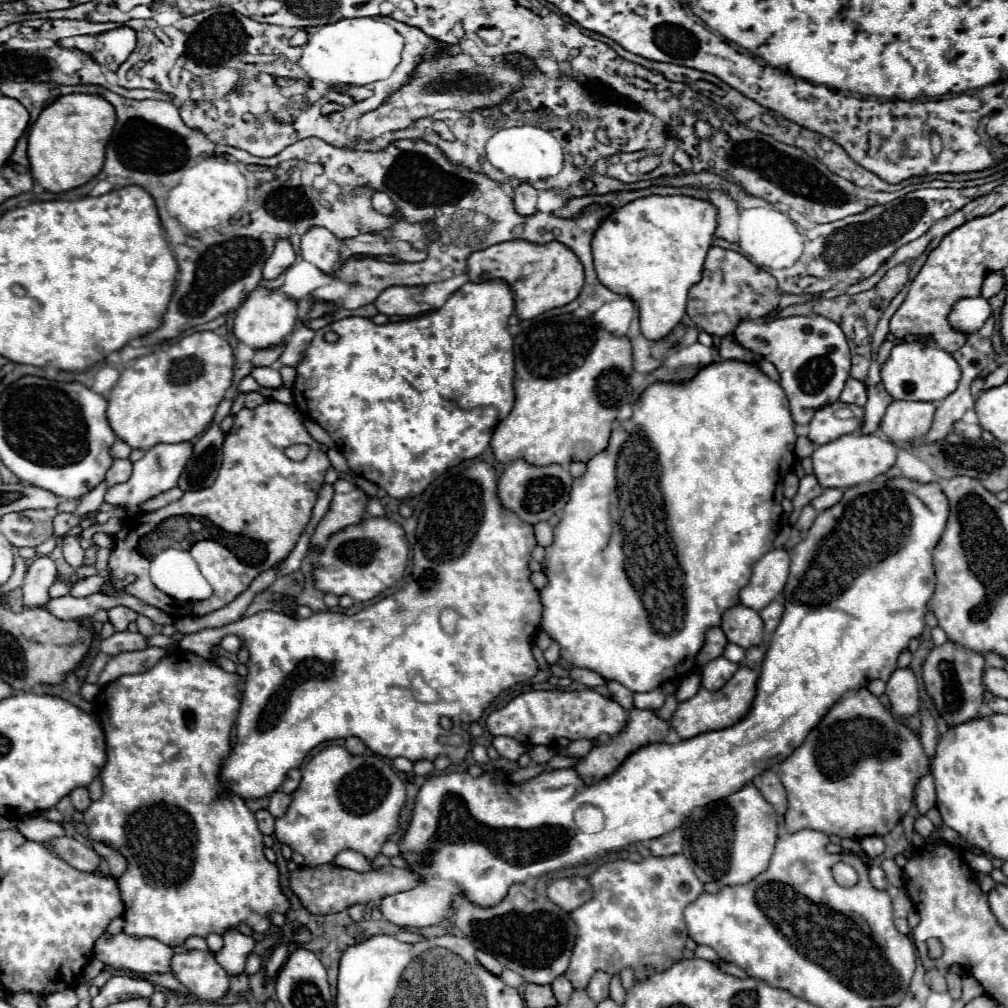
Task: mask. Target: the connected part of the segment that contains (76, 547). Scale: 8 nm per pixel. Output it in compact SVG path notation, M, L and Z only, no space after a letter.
M66 535L66 537L64 537L64 545L62 545L62 553L64 553L64 559L68 561L68 565L72 565L74 569L84 567L86 551L82 549L82 545L80 545L80 539L78 539L78 537Z

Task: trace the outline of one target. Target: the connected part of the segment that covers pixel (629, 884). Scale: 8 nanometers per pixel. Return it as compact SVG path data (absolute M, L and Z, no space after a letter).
M682 853L670 857L650 855L638 863L614 859L602 863L590 875L590 881L594 885L592 901L570 913L578 927L578 939L564 975L574 989L586 989L596 971L612 977L630 967L634 981L646 981L652 973L664 973L684 959L688 939L684 909L704 893L704 885Z

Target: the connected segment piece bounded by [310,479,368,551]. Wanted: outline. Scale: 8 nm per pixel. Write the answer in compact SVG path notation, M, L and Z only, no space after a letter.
M338 479L334 483L334 499L330 511L318 523L316 531L310 537L310 545L320 551L324 543L342 531L348 525L358 525L364 519L364 511L368 505L368 495L352 481Z

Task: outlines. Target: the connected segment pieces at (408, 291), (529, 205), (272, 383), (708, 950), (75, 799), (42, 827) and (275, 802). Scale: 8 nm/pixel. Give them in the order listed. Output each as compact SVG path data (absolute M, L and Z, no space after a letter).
M392 287L380 293L380 297L374 301L374 307L378 313L384 313L388 317L416 317L424 311L428 311L428 305L420 305L412 301L414 287Z
M520 183L516 189L514 189L514 207L516 207L516 213L518 215L534 215L538 209L536 209L536 199L538 199L538 191L528 185L528 183Z
M256 367L256 369L252 369L252 377L256 379L256 383L260 387L272 387L272 389L282 387L280 373L274 371L274 369L270 369L270 367Z
M700 945L700 947L696 949L696 957L706 959L706 961L712 961L712 963L720 963L720 961L724 961L712 947L706 947L706 945Z
M78 787L72 791L72 805L78 809L78 811L84 811L88 805L90 805L90 793L88 793L88 787Z
M30 815L18 821L18 831L30 839L30 841L38 841L38 843L46 843L52 837L60 837L64 835L64 827L60 823L52 823L42 819L40 815Z
M276 791L270 795L270 805L268 805L268 811L274 815L274 817L282 817L290 805L292 797L286 795L284 791Z

